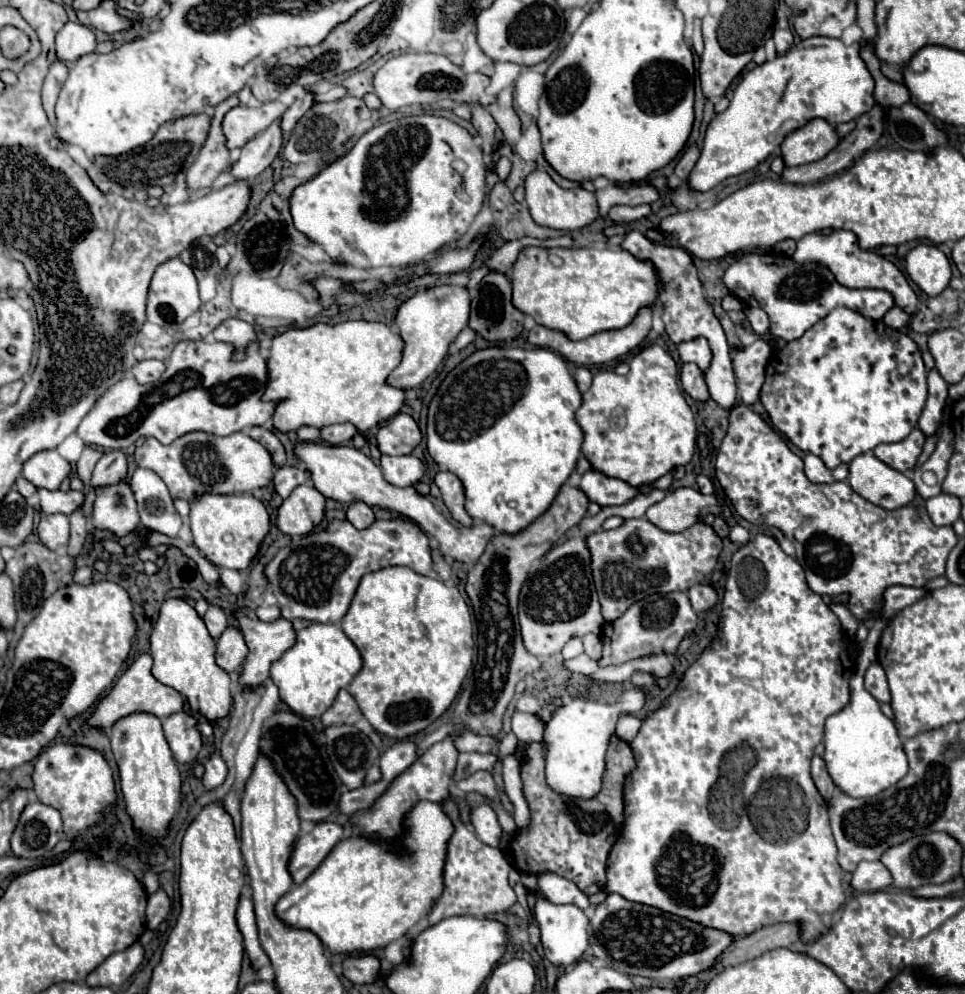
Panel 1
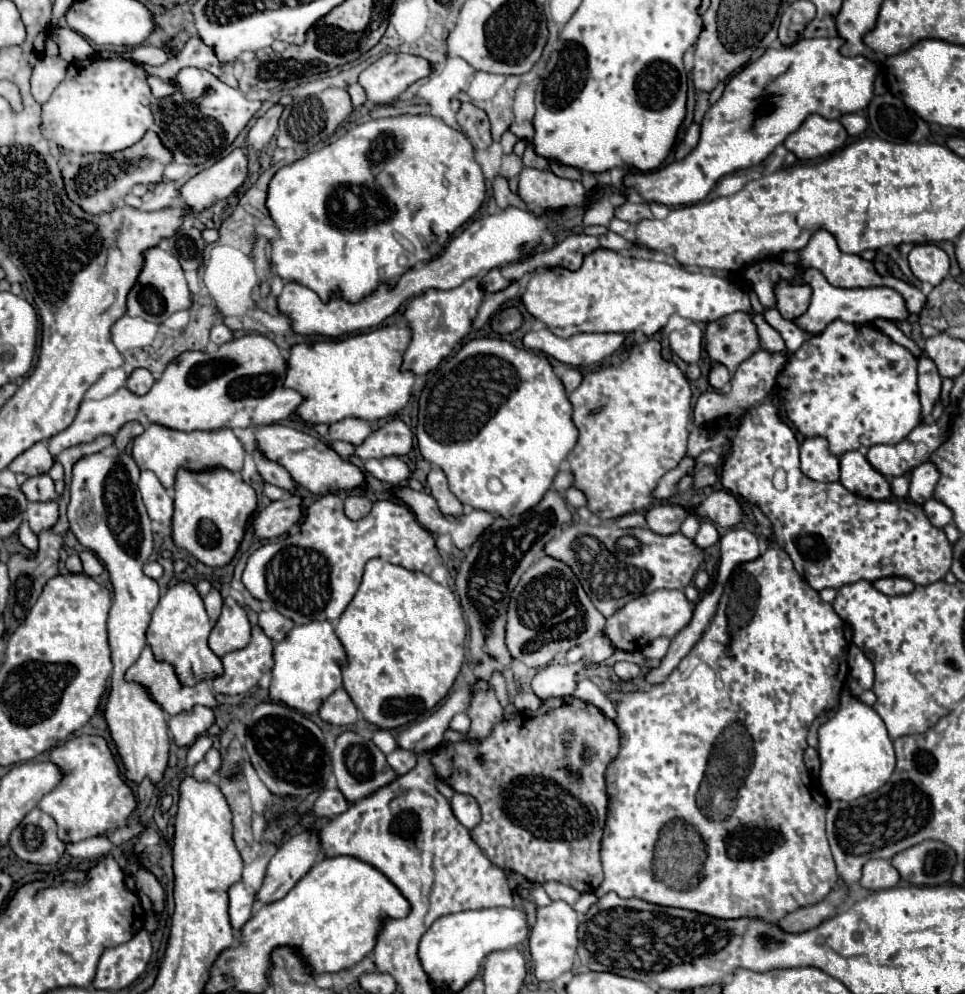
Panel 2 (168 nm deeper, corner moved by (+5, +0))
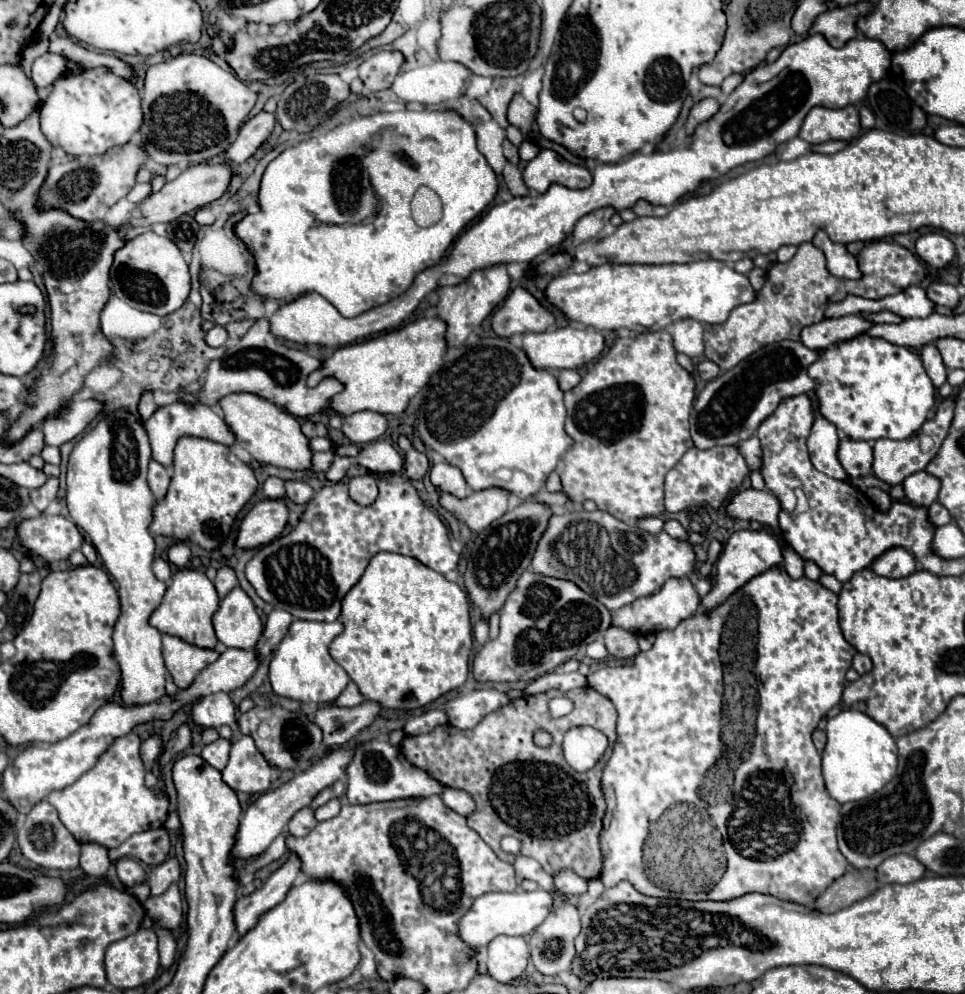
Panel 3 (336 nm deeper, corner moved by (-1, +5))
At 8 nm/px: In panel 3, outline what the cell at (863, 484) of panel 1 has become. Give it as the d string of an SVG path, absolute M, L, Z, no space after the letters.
M842 438L838 446L838 460L848 478L860 478L872 472L872 446L864 440Z

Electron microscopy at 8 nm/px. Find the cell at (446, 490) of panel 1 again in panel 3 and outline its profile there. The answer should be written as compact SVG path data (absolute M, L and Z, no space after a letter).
M442 462L442 464L434 464L430 468L430 482L440 490L440 492L448 492L454 494L458 498L464 498L470 494L470 486L466 484L460 468Z

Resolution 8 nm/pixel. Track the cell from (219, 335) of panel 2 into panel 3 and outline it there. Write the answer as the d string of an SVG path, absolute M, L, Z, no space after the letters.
M214 326L214 328L204 336L204 342L206 342L208 346L212 346L212 348L224 346L226 340L228 340L228 332L226 332L224 328L220 328L220 326Z

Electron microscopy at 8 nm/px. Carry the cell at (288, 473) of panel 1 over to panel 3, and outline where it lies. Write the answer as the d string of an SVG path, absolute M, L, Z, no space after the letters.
M270 476L270 478L264 482L262 490L264 490L266 498L280 500L280 498L284 498L284 480L282 480L282 478L274 478L274 476Z

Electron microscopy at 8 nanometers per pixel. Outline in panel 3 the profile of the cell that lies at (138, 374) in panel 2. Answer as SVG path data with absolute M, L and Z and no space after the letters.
M144 396L144 400L140 400L138 414L140 414L140 418L142 418L142 420L148 420L148 418L154 414L154 410L156 410L156 408L158 408L158 406L154 404L152 396Z

